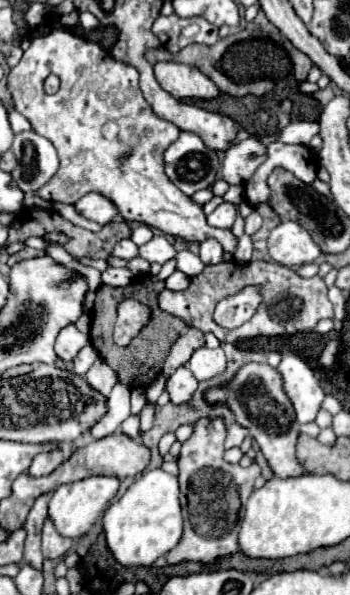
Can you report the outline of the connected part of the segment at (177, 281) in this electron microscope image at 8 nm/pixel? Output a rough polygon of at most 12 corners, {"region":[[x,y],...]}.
{"region":[[179,269],[165,279],[167,289],[183,291],[189,277]]}

